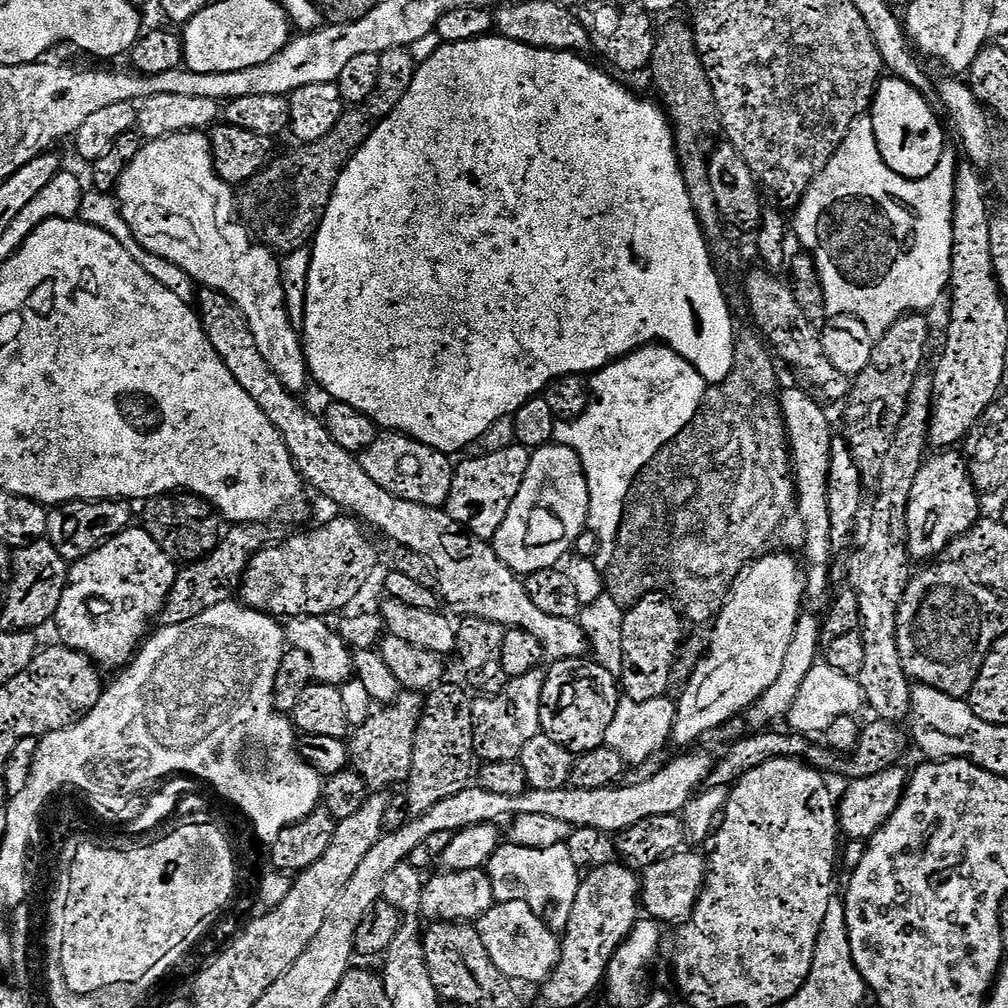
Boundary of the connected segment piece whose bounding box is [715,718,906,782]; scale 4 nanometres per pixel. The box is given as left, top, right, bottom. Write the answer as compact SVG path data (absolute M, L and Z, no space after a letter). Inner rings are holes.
M876 718L869 728L865 727L860 733L860 740L857 741L856 747L851 749L847 754L837 754L833 749L823 746L817 746L817 748L811 748L808 745L809 737L804 734L793 734L791 731L783 730L784 732L770 732L772 730L762 730L758 736L748 736L745 740L740 740L732 748L732 753L729 754L728 760L721 759L717 766L720 770L720 776L736 776L737 778L744 775L745 772L749 772L754 766L762 766L762 762L767 760L773 760L774 758L782 758L783 756L789 758L806 758L807 763L813 768L819 770L821 773L829 774L828 772L841 772L845 776L845 781L851 782L858 778L870 778L871 776L877 776L880 772L885 772L886 769L899 765L900 755L904 752L904 740L906 744L906 736L903 731L899 732L890 721L884 720L888 718Z

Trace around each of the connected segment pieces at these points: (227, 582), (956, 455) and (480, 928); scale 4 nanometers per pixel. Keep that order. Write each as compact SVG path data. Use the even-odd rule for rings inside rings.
M242 524L227 529L228 537L221 539L209 551L203 560L185 563L177 571L176 581L172 584L170 599L166 604L166 617L169 624L181 624L198 614L210 610L216 604L225 603L229 599L228 591L232 588L232 579L241 577L256 552L266 546L265 529L259 524Z
M956 450L937 452L940 452L937 456L929 455L921 463L902 508L908 552L916 560L928 560L931 556L938 555L943 548L947 549L953 540L959 540L971 532L981 519L981 497L968 477L968 466L963 455Z
M505 900L493 903L492 907L475 921L474 929L480 935L481 946L486 948L486 954L494 966L509 977L513 982L520 980L543 981L551 973L554 967L554 956L548 951L553 951L553 933L549 925L535 916L522 902ZM549 932L549 933L548 933Z

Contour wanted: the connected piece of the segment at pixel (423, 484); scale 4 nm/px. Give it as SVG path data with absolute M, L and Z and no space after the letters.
M403 434L381 435L358 456L362 470L370 476L372 483L398 498L406 498L431 508L447 505L454 471L453 461L448 460L451 459L445 453Z

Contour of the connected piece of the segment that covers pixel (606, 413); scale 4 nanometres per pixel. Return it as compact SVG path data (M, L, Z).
M653 342L651 344L644 345L643 348L638 348L634 352L629 352L627 356L621 356L620 359L612 361L611 364L601 368L600 371L591 373L590 379L587 381L586 388L590 393L590 399L585 403L579 416L575 417L571 422L560 422L555 425L554 428L554 440L555 443L561 444L562 447L568 448L574 453L577 459L580 461L580 471L584 473L584 479L586 481L586 524L589 529L593 528L596 534L607 534L611 530L616 528L618 518L621 516L622 508L625 505L625 499L629 497L630 487L632 479L636 473L644 467L645 464L651 460L652 455L659 452L664 445L672 441L678 433L683 430L684 427L691 422L693 416L696 414L696 408L701 404L701 400L704 396L705 385L700 382L694 381L694 373L691 368L688 367L686 361L682 359L672 348L666 348L659 343Z

